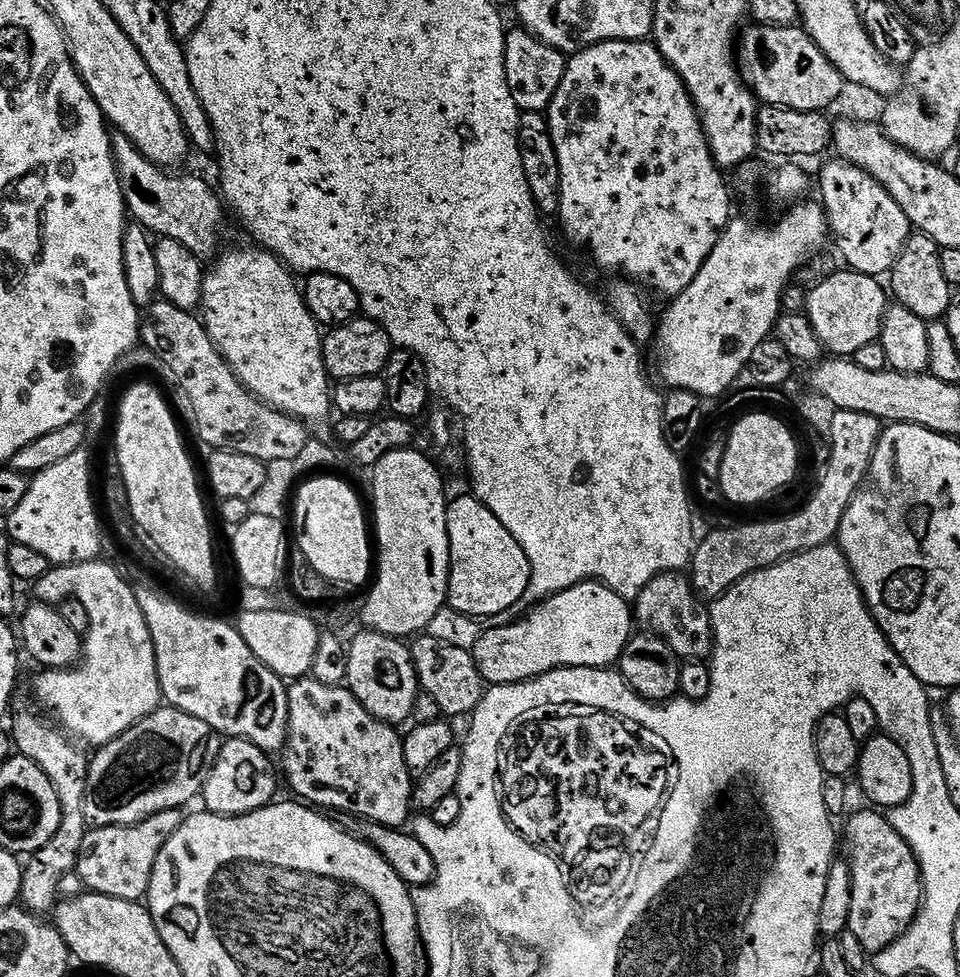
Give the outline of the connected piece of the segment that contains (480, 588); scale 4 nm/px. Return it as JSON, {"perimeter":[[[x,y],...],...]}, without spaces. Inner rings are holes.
{"perimeter":[[[471,499],[448,504],[448,537],[453,549],[447,607],[462,617],[500,616],[527,594],[534,579],[532,563],[514,534],[506,530],[487,504]]]}

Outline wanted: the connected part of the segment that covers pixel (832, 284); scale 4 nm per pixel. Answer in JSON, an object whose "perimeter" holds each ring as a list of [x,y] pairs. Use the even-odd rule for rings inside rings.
{"perimeter":[[[843,271],[817,282],[816,289],[808,296],[806,319],[825,353],[833,352],[836,358],[852,358],[862,346],[873,343],[879,337],[890,300],[886,292],[884,297],[879,279],[863,276],[860,272]]]}

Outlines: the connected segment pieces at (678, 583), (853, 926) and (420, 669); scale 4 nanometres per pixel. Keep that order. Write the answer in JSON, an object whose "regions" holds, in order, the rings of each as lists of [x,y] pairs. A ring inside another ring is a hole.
{"regions":[[[[661,574],[653,579],[648,590],[641,591],[634,604],[634,616],[637,621],[645,620],[651,631],[668,645],[673,653],[684,658],[704,658],[712,650],[712,622],[707,611],[704,612],[701,601],[692,590],[687,579],[680,574]]],[[[868,820],[860,828],[860,836],[864,841],[856,848],[857,866],[854,866],[852,876],[852,904],[846,928],[870,954],[888,948],[900,936],[901,931],[912,923],[919,912],[923,897],[923,885],[915,855],[904,850],[901,856],[892,860],[888,832],[890,836],[890,824],[888,828],[886,821]]],[[[427,634],[421,635],[416,642],[412,648],[412,663],[416,666],[416,679],[423,695],[425,692],[445,712],[441,712],[445,717],[467,717],[472,714],[484,700],[486,691],[486,681],[476,665],[473,653],[440,643]]]]}

